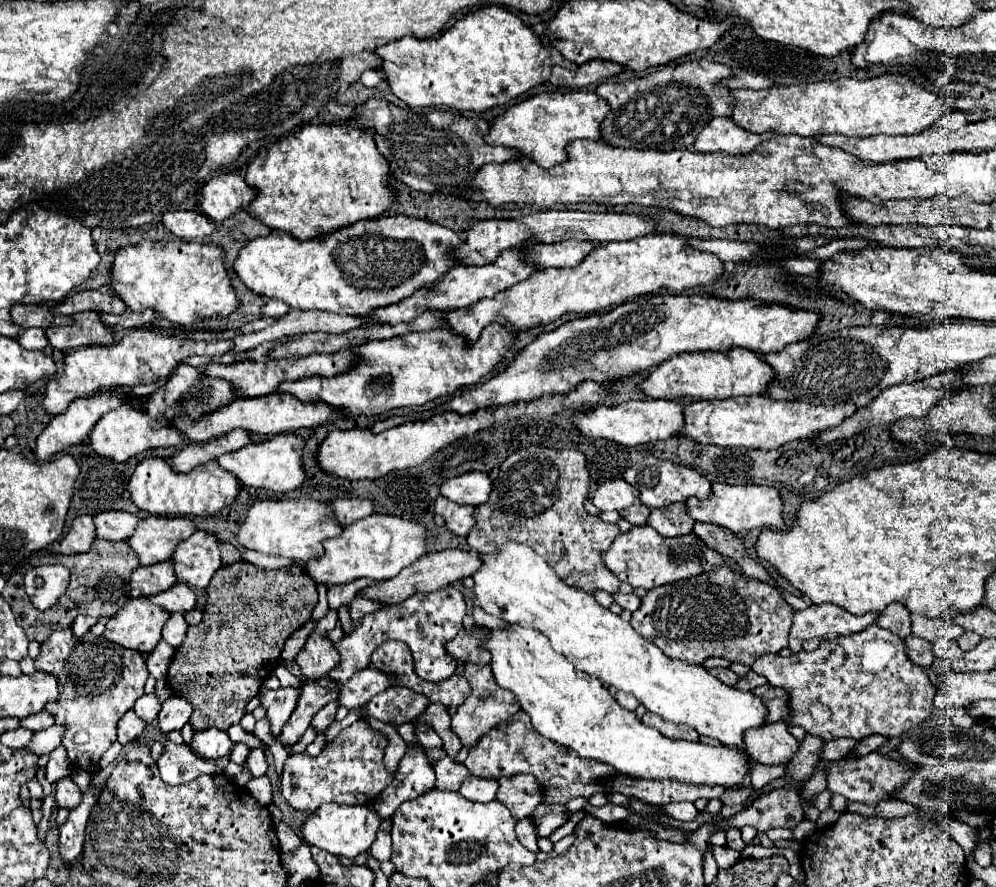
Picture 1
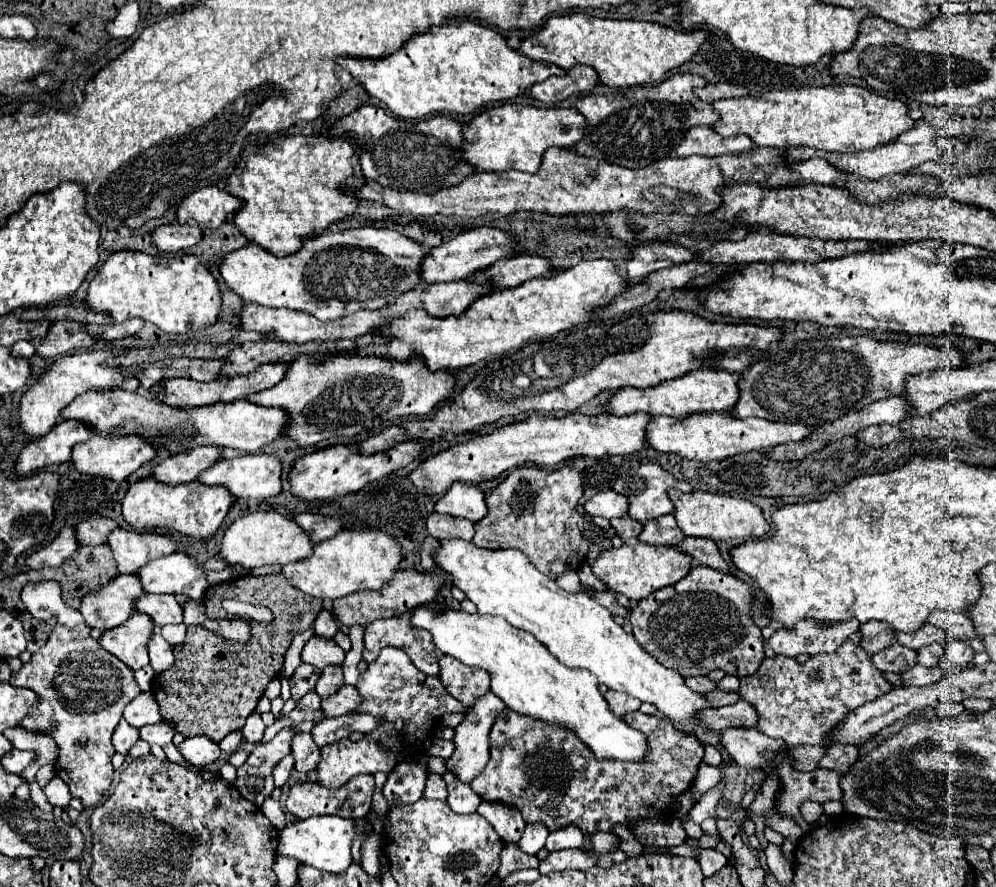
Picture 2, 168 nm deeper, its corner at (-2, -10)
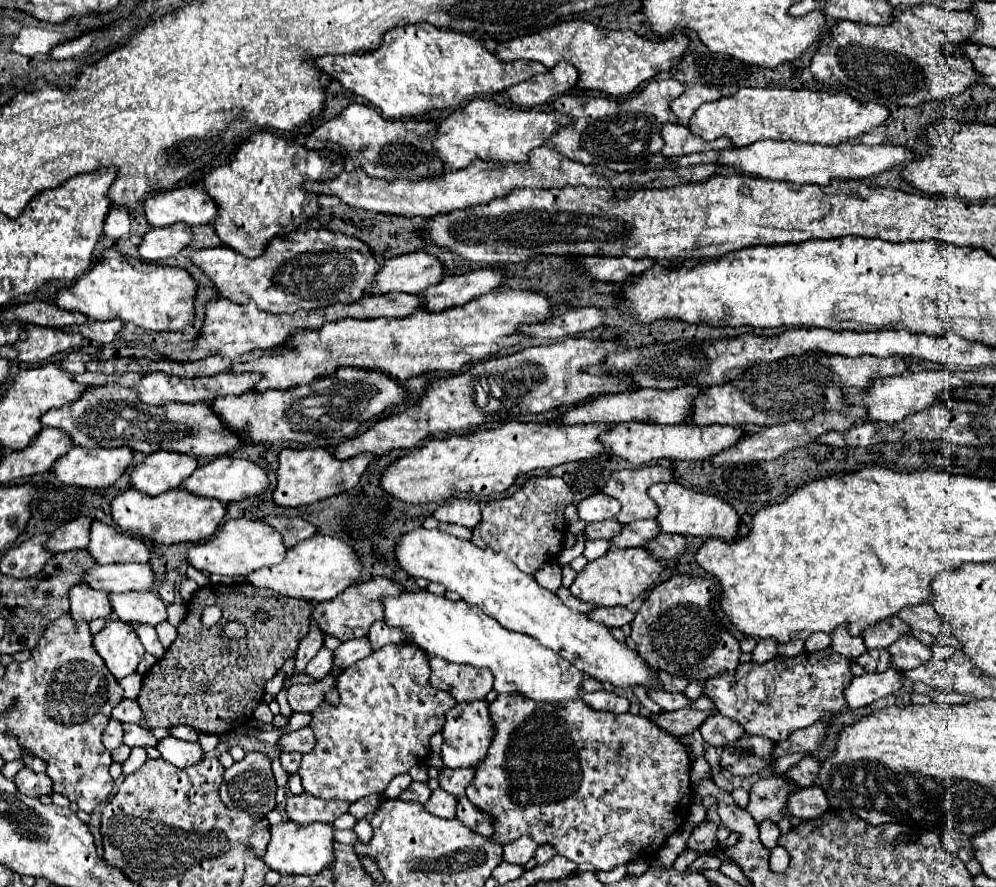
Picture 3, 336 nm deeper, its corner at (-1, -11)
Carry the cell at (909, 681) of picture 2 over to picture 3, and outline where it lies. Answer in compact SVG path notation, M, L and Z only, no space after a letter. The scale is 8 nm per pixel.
M887 669L883 673L863 673L855 675L851 683L843 689L847 707L863 707L881 697L897 693L901 689L901 671Z

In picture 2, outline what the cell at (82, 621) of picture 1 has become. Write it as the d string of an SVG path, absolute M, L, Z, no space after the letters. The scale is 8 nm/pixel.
M136 574L118 576L98 596L86 596L82 600L80 612L90 628L110 630L118 624L124 624L134 612L134 602L144 596L142 580Z

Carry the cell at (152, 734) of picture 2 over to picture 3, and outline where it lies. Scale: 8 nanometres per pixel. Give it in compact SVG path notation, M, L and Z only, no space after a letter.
M123 723L123 743L131 749L133 747L147 747L147 745L157 745L157 737L151 731L141 729L135 723Z

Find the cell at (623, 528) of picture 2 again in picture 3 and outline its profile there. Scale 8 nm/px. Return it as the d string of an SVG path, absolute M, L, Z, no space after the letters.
M615 519L589 523L585 527L585 539L607 539L609 541L609 537L613 537L613 533L617 533L617 529L621 529L621 523Z

